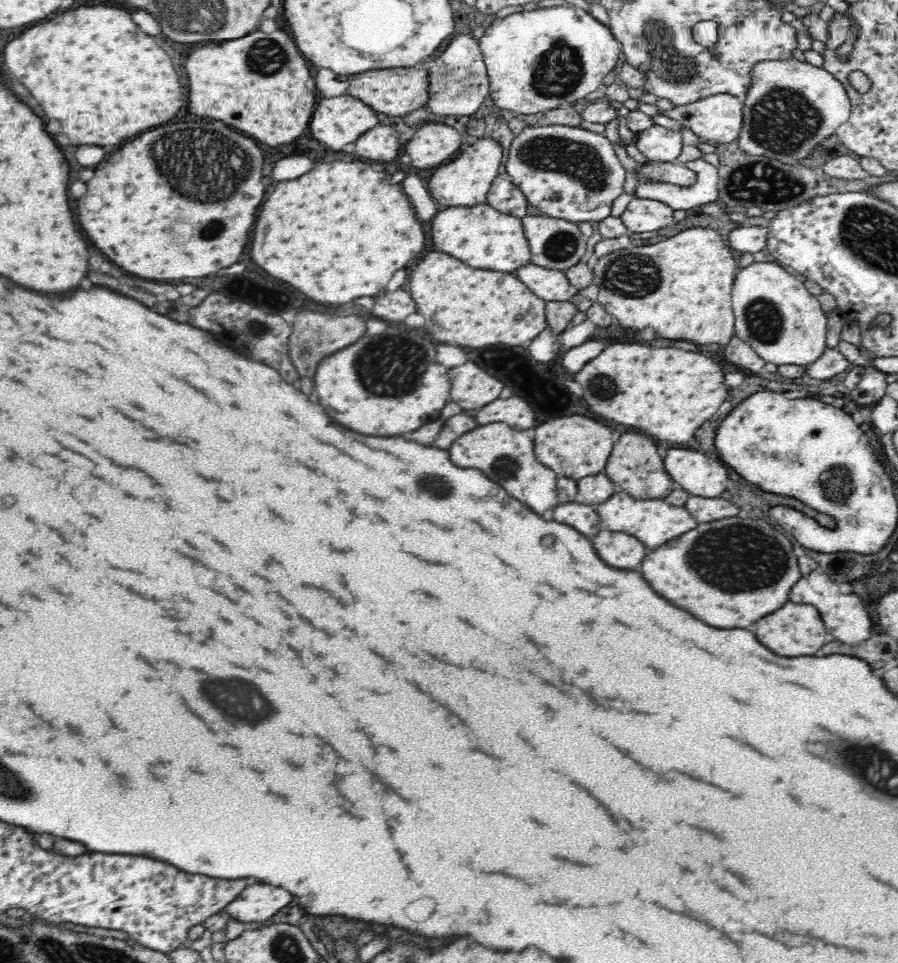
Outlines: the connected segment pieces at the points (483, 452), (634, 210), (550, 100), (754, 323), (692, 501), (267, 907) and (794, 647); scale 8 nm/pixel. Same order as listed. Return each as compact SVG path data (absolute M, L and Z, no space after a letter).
M492 422L488 426L480 426L456 438L448 448L452 464L460 468L478 468L496 484L504 486L510 496L530 506L534 512L544 514L552 510L556 500L556 474L542 466L534 456L534 438L536 430L514 430L504 422Z
M633 196L621 214L621 219L628 233L654 232L672 224L673 212L674 209L663 202Z
M550 2L544 3L538 6L536 10L530 10L530 12L514 12L506 18L496 18L490 26L485 29L484 35L477 39L483 59L487 68L487 76L489 77L489 94L493 102L498 108L506 108L506 110L512 110L512 112L518 112L518 114L538 114L538 112L547 112L552 109L557 109L564 106L572 106L575 102L584 101L584 97L588 96L590 92L594 92L600 84L606 74L610 74L620 58L621 44L618 39L612 34L610 28L604 26L600 22L596 21L589 12L585 12L580 8L569 6L562 2Z
M771 260L754 261L742 270L738 270L732 286L732 306L736 314L736 336L740 336L748 346L752 346L766 362L772 362L778 367L782 364L796 364L806 368L824 354L827 316L822 311L816 296L808 292L804 283L795 275L788 273L779 263Z
M690 496L686 502L686 508L698 522L714 522L722 518L732 518L738 516L738 506L730 504L724 498L698 498Z
M256 882L244 888L239 898L224 910L240 922L258 924L274 916L290 902L292 902L292 894L288 894L284 888L274 888Z
M786 602L780 610L764 616L760 622L756 622L756 630L754 630L756 638L760 638L760 642L764 642L764 646L768 646L774 654L780 656L800 656L800 654L816 654L826 642L832 640L830 633L824 628L824 622L820 620L820 614L815 606L808 604L792 604Z

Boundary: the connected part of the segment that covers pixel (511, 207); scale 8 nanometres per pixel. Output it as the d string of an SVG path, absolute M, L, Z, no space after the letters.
M498 175L492 181L487 194L487 202L501 213L522 218L526 216L529 202L518 186Z

